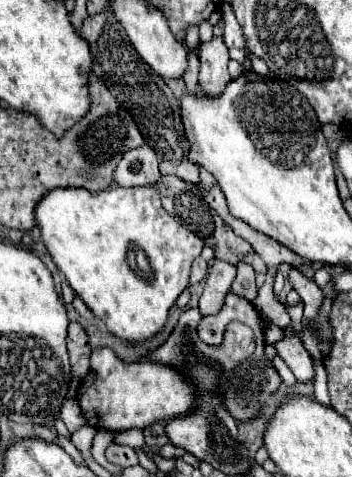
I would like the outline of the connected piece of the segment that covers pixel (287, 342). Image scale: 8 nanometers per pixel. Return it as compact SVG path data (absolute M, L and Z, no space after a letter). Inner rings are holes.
M284 336L274 346L280 352L280 358L288 364L288 368L298 378L298 382L314 382L314 362L310 354L304 350L302 342L298 342L298 338Z

